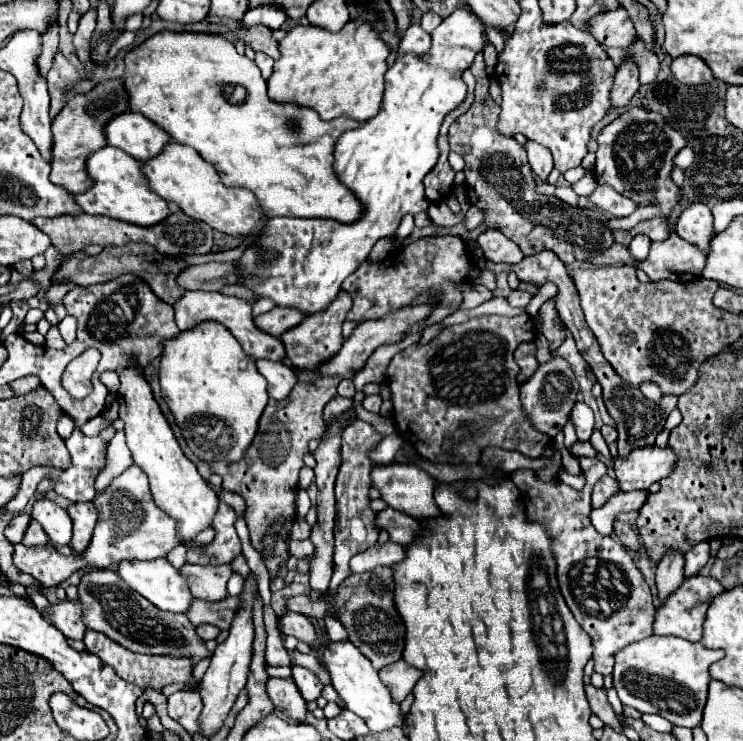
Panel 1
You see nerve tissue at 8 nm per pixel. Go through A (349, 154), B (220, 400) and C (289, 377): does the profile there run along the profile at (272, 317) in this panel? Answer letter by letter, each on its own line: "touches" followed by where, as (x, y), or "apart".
A: touches (294, 308)
B: apart
C: apart

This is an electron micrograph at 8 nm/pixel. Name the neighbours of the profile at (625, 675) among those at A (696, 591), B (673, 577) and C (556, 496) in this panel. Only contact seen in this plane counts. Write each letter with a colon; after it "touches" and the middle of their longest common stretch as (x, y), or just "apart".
A: touches (677, 636)
B: apart
C: touches (625, 647)

